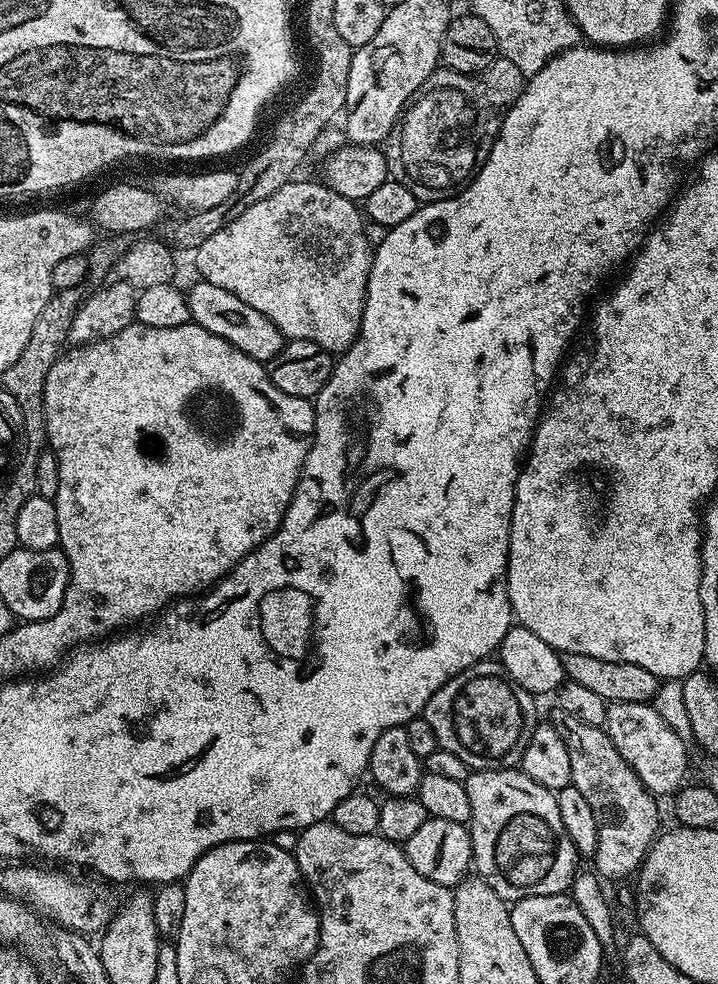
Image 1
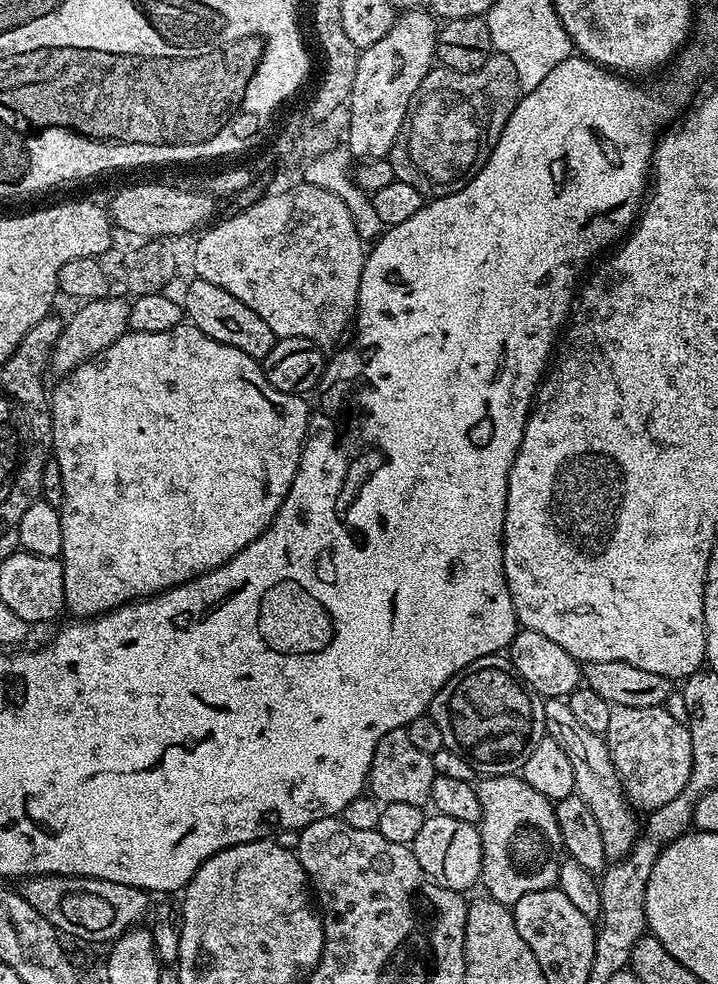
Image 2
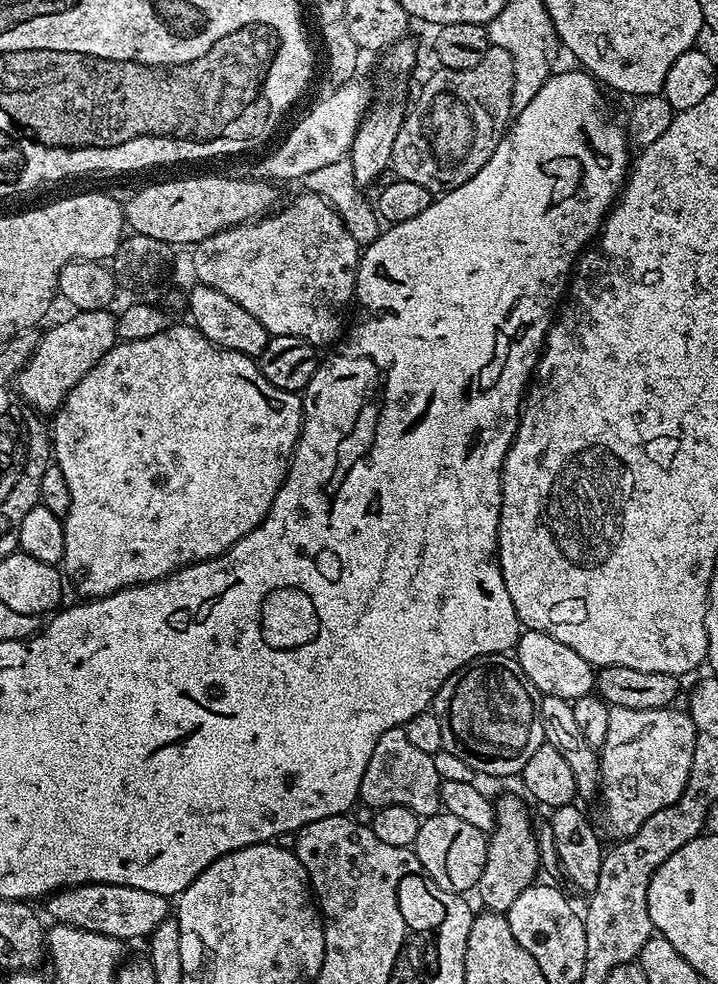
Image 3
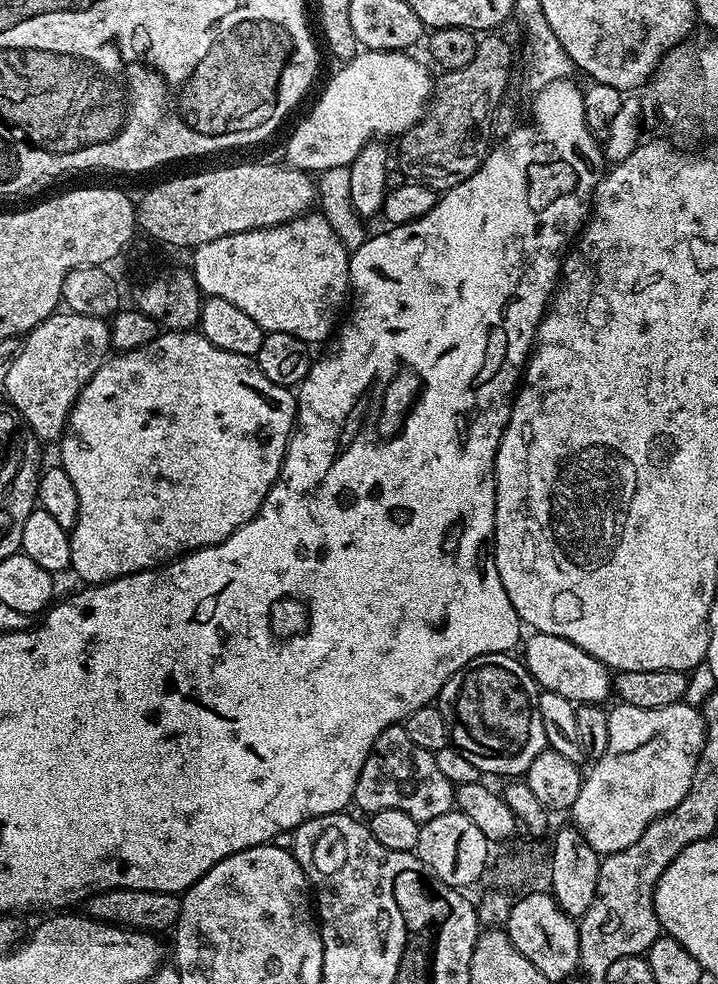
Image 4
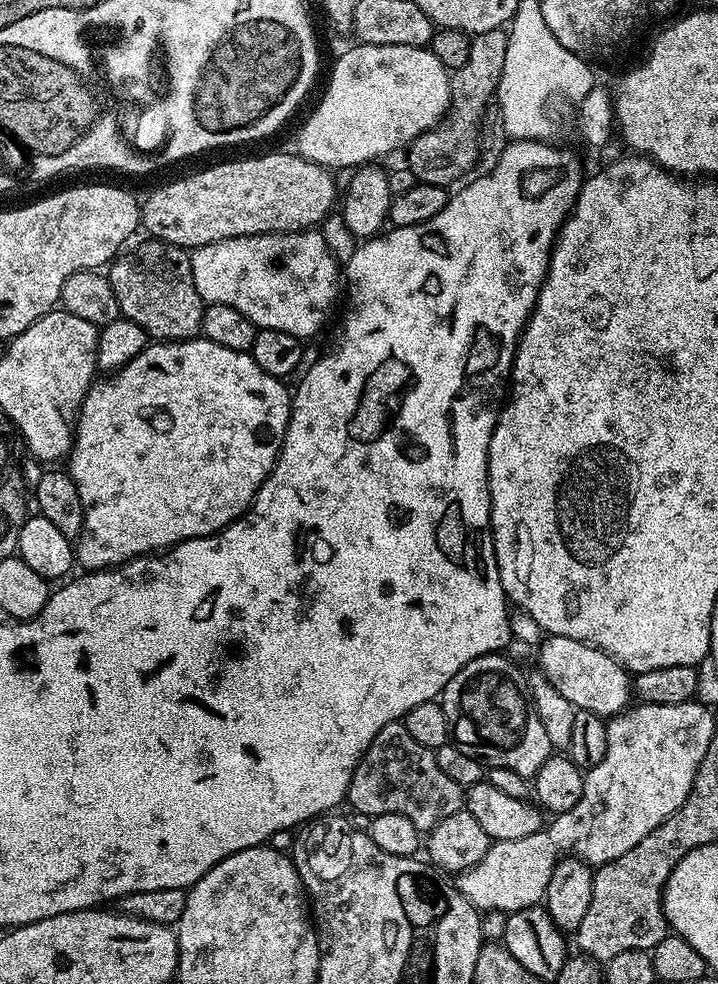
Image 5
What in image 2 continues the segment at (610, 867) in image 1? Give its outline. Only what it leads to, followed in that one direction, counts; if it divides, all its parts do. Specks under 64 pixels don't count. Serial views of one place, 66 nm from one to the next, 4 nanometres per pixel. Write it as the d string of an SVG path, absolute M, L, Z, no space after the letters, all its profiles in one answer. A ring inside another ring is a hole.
M548 698L544 700L544 730L547 739L558 742L562 750L566 750L566 758L570 758L570 766L574 766L575 795L590 806L590 814L594 814L594 822L598 822L598 830L602 830L602 846L609 862L621 860L634 846L638 835L637 809L633 808L624 794L620 784L620 776L616 772L614 762L608 753L608 741L604 736L586 730L570 714L567 699Z

